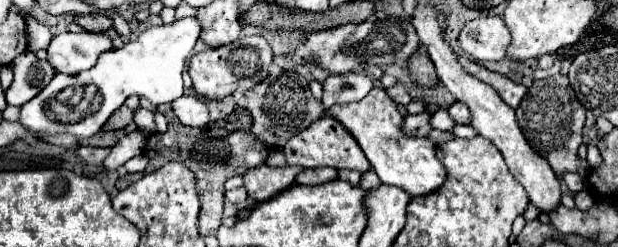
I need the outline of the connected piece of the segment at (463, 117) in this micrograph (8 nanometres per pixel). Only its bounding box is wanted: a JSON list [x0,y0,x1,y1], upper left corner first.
[448,103,470,125]

